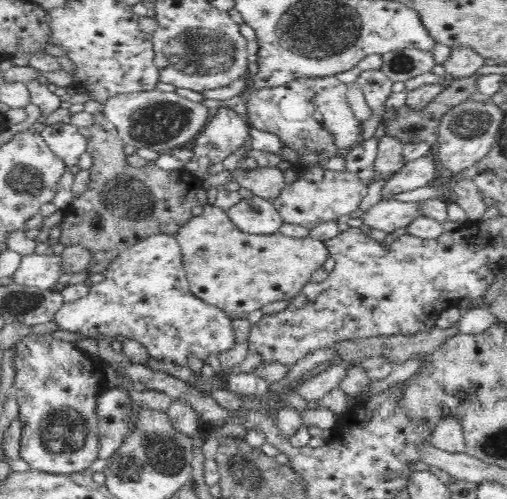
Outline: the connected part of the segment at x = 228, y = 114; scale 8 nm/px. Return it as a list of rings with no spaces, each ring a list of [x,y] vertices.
[[[220,108],[210,124],[197,135],[196,146],[192,148],[194,156],[183,169],[202,180],[209,166],[223,162],[244,147],[247,139],[252,138],[249,128],[234,110]]]

